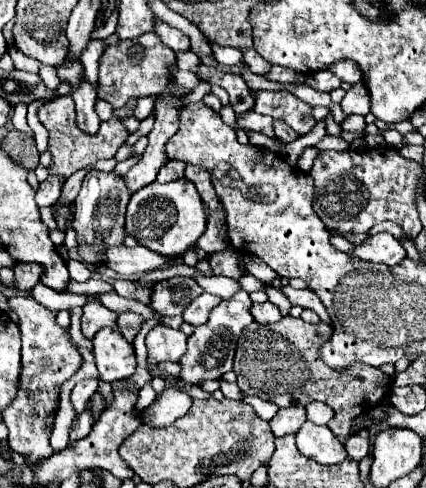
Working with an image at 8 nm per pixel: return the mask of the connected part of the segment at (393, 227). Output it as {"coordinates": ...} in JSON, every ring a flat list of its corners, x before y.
{"coordinates":[[384,221,382,224,372,226,370,232,368,232,368,236,374,236,374,234,378,234,378,232,388,232,388,234,392,234,392,236,398,240,407,237,396,223,390,221]]}

